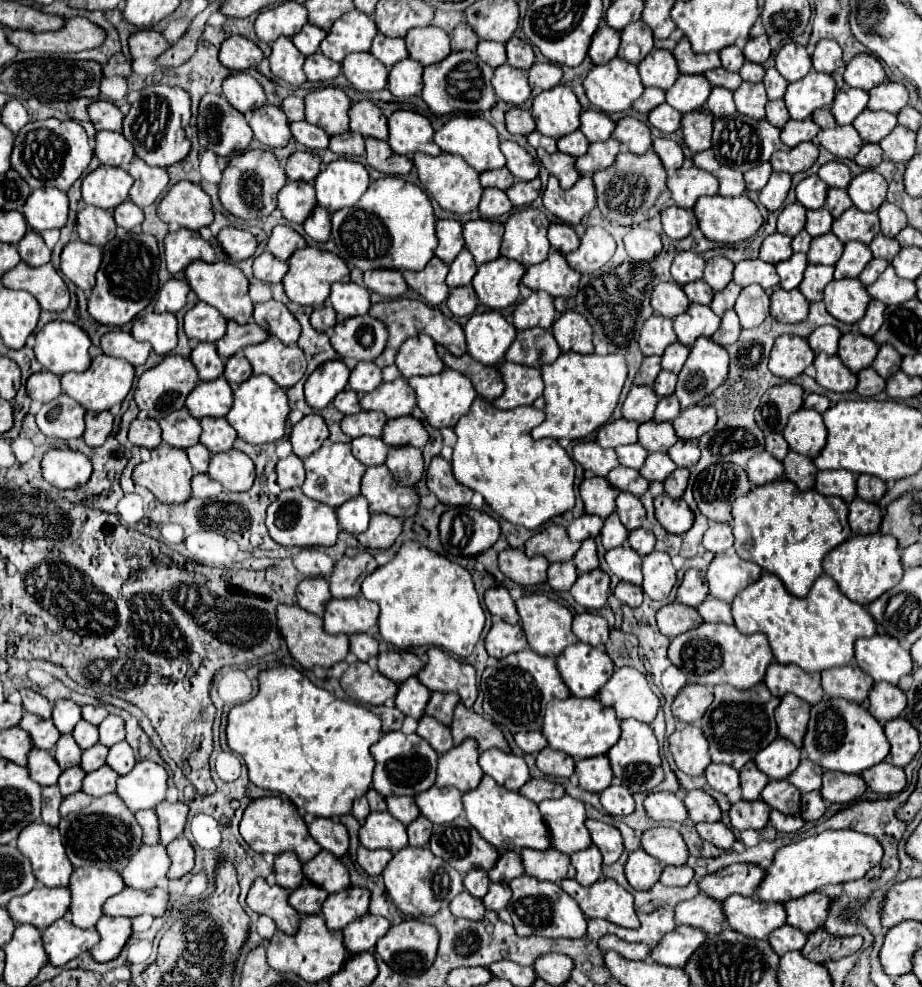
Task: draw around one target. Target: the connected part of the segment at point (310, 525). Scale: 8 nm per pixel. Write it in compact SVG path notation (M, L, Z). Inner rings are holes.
M300 488L282 490L278 498L268 506L266 512L266 526L270 532L270 538L276 540L282 546L300 546L300 548L312 548L312 546L332 546L338 536L338 518L336 512L316 500L310 500L302 494Z

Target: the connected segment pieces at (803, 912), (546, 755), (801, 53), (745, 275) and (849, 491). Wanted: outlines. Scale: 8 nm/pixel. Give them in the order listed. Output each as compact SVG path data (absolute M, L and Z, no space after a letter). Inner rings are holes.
M820 892L806 894L798 900L788 900L784 904L786 924L790 924L806 934L814 932L814 930L822 928L822 924L826 922L828 904L830 904L830 898Z
M546 746L536 756L536 764L548 776L564 776L564 778L568 778L574 772L574 760L572 760L572 756L568 756L566 752L552 750L550 746Z
M794 42L784 44L780 48L780 52L776 54L776 70L788 82L796 82L796 80L804 78L812 70L808 50L802 44L794 44Z
M760 258L742 260L734 268L734 282L740 286L760 284L762 288L772 288L772 286L778 286L778 280L780 278L776 274L776 266L760 260Z
M822 470L816 476L816 490L850 502L856 496L856 476L846 470Z

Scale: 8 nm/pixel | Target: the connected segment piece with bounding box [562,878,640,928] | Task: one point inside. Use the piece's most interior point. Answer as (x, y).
(604, 899)

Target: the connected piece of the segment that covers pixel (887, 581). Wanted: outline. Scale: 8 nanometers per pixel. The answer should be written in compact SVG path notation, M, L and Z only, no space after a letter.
M876 532L866 536L852 536L846 542L842 542L838 548L830 550L824 556L824 572L836 580L840 590L850 600L868 606L872 600L876 600L880 594L884 594L902 580L904 568L900 562L898 542L894 540L894 536Z

